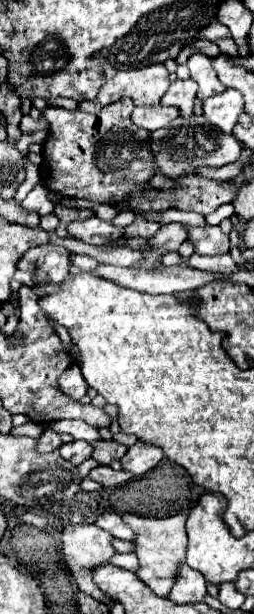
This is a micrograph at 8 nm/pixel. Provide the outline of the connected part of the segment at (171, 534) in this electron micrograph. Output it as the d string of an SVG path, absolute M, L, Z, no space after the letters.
M179 512L167 518L147 518L147 516L137 516L137 514L123 514L121 518L135 534L133 544L135 544L135 554L139 558L137 578L143 584L147 584L157 596L167 596L173 586L177 568L183 564L183 554L187 546L187 534L185 534L187 514Z

